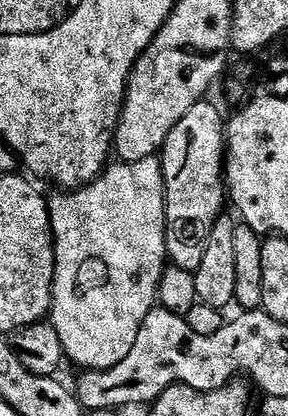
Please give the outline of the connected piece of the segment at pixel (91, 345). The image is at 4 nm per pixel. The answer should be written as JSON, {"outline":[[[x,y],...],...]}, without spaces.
{"outline":[[[157,155],[142,157],[139,161],[113,161],[104,171],[97,174],[97,178],[82,187],[54,190],[54,195],[48,196],[49,220],[53,230],[53,300],[49,302],[48,322],[55,325],[55,333],[59,333],[59,342],[63,344],[65,359],[78,363],[78,368],[107,369],[115,365],[115,361],[127,354],[127,349],[135,341],[135,333],[139,333],[139,325],[143,325],[143,317],[157,303],[157,286],[161,272],[167,266],[165,253],[165,186],[163,185],[163,169]]]}

